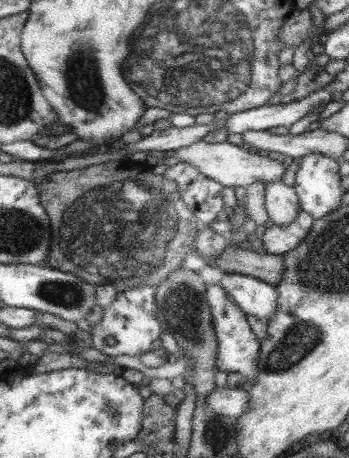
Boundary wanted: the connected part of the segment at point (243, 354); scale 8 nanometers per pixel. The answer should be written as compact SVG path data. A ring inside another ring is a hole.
M207 284L205 288L205 299L211 311L211 323L217 339L217 354L215 354L215 365L218 371L231 371L239 373L245 380L253 382L259 374L259 346L260 342L251 332L245 321L245 314L229 300L229 297L219 285Z

